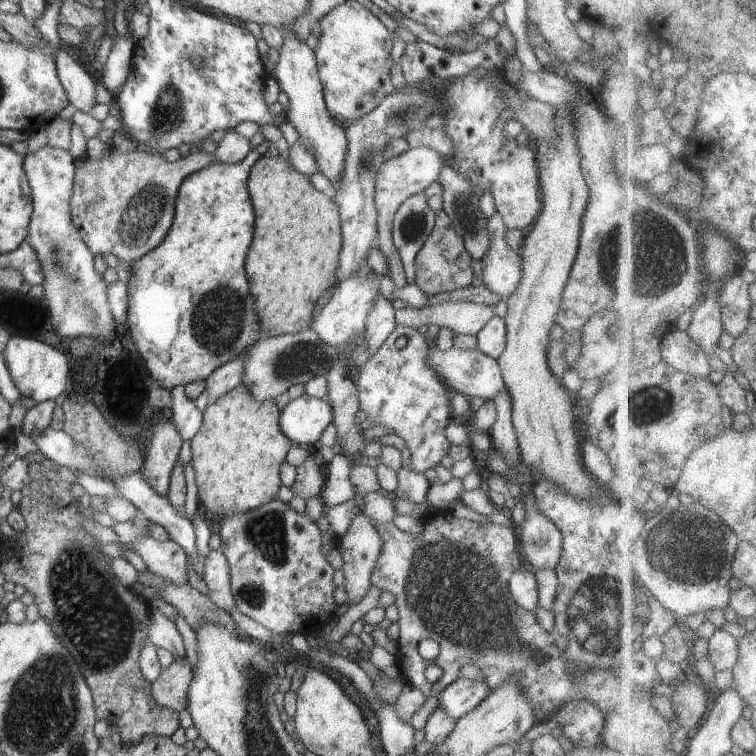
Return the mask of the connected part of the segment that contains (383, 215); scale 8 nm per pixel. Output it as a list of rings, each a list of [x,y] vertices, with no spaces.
[[[426,146],[420,148],[412,148],[404,152],[401,156],[396,156],[391,160],[386,160],[380,169],[377,171],[375,177],[375,206],[378,210],[377,226],[379,234],[377,235],[376,248],[382,251],[389,268],[390,278],[396,286],[396,290],[404,287],[407,284],[405,276],[405,269],[403,261],[398,255],[397,249],[393,240],[393,221],[398,208],[402,205],[404,200],[423,193],[431,184],[438,182],[440,174],[446,167],[443,155],[436,150],[430,149]]]

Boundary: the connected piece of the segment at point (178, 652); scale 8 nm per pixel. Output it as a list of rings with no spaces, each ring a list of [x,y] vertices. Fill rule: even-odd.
[[[159,610],[150,611],[150,622],[148,622],[148,642],[156,648],[168,650],[174,660],[186,658],[186,649],[182,635],[176,628],[176,624]]]

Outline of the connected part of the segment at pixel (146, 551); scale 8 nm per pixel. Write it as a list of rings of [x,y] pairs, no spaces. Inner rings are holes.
[[[142,536],[136,538],[130,546],[142,557],[146,568],[156,576],[174,584],[188,584],[186,553],[172,540],[158,542],[151,536]]]

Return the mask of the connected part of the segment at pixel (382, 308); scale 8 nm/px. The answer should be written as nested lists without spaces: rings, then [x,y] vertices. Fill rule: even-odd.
[[[382,294],[378,296],[378,302],[372,304],[370,314],[366,316],[366,346],[370,350],[370,354],[380,350],[380,344],[384,344],[389,334],[394,332],[396,324],[396,307],[395,303],[384,298]]]

